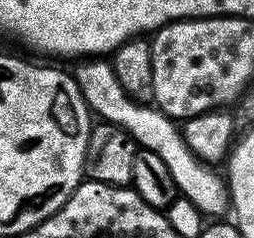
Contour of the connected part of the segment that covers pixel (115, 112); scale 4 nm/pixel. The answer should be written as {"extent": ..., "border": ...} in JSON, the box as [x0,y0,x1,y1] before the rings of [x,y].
{"extent":[72,60,231,216],"border":[[[82,60],[75,66],[78,67],[72,70],[72,77],[80,88],[82,99],[91,111],[101,121],[111,122],[113,126],[127,130],[141,149],[156,152],[156,156],[160,156],[160,160],[168,164],[168,172],[172,172],[172,180],[181,197],[192,200],[192,204],[196,204],[196,208],[203,216],[222,214],[225,210],[227,213],[231,209],[230,191],[223,175],[219,171],[217,174],[214,171],[217,169],[213,165],[203,162],[198,155],[192,153],[175,119],[162,113],[157,106],[140,103],[131,98],[128,92],[124,92],[120,80],[116,80],[116,72],[109,61]]]}

